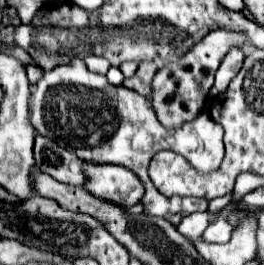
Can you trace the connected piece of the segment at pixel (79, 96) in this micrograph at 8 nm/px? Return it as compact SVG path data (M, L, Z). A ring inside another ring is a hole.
M72 59L70 63L58 65L44 73L32 93L30 113L32 127L40 135L46 135L60 147L76 153L82 161L120 165L134 171L146 191L140 199L146 215L162 217L172 225L178 225L186 215L206 211L204 199L164 197L160 191L156 191L148 177L148 163L158 151L170 149L182 155L194 169L216 171L224 159L222 127L218 127L218 123L214 123L208 113L200 113L194 121L188 121L176 129L168 129L158 121L150 97L144 97L122 85L110 85L104 75L92 73L82 59Z

